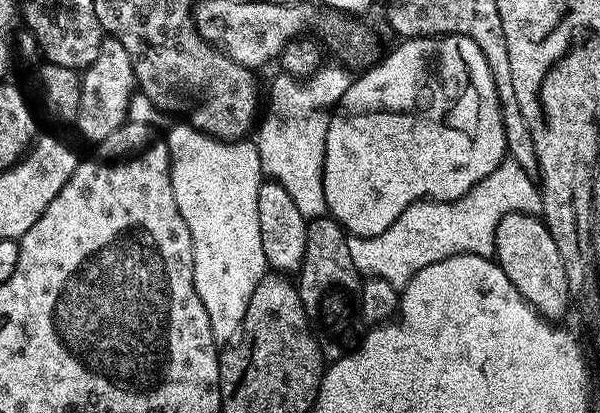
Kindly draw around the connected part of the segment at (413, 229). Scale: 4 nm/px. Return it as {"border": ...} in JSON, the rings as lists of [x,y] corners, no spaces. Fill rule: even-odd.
{"border":[[[505,158],[494,173],[474,184],[461,199],[455,199],[452,203],[438,203],[435,199],[412,203],[381,235],[365,239],[352,235],[348,248],[361,276],[403,285],[426,269],[426,265],[434,265],[455,255],[495,256],[496,230],[502,217],[509,213],[540,215],[541,212],[537,180],[527,175],[522,165]]]}

